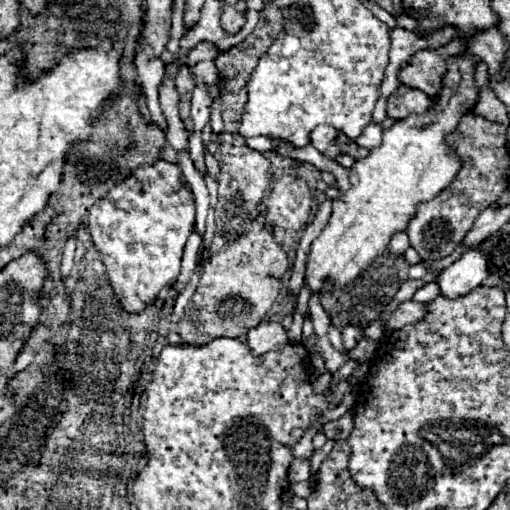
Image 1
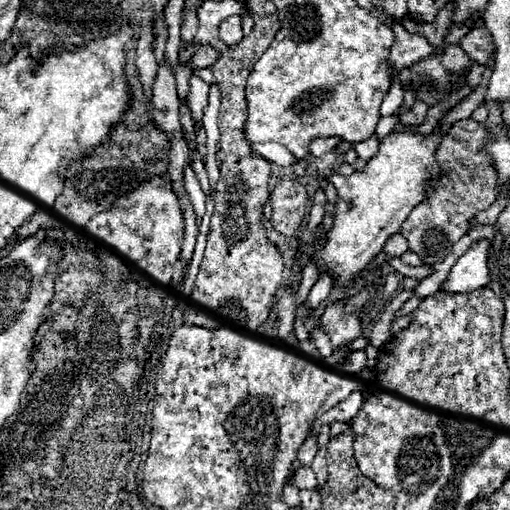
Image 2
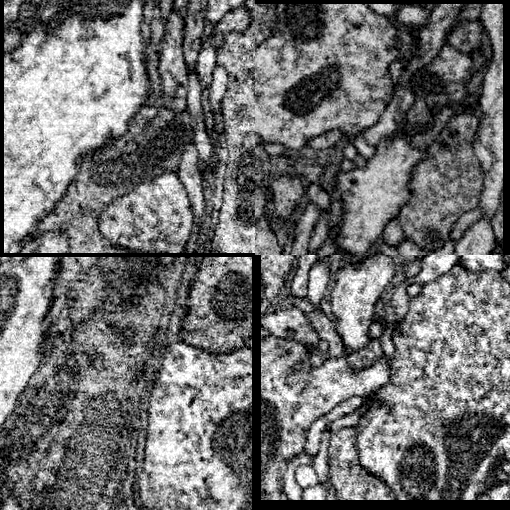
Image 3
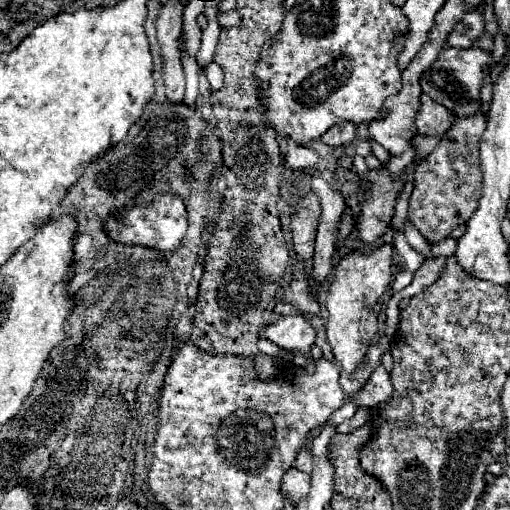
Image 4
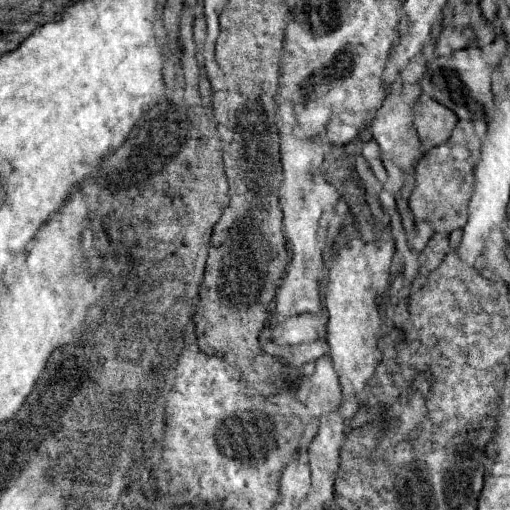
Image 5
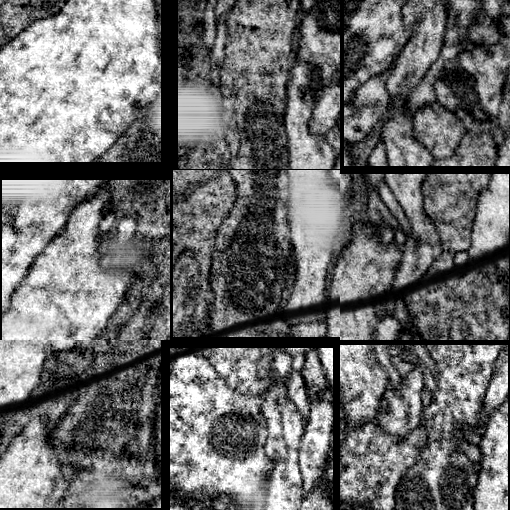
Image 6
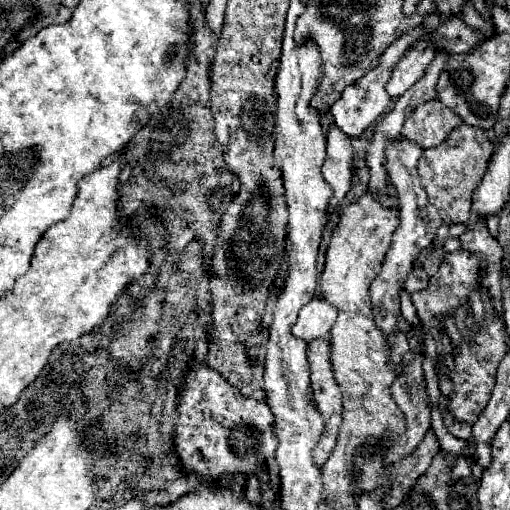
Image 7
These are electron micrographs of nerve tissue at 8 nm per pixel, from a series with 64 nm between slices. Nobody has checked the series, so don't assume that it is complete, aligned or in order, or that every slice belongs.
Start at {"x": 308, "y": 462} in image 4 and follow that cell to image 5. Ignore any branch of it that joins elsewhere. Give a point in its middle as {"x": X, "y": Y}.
{"x": 312, "y": 430}

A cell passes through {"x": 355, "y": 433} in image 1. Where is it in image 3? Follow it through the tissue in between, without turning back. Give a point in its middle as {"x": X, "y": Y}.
{"x": 435, "y": 435}

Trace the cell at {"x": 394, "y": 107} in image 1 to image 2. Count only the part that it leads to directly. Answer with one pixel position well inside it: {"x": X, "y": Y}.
{"x": 415, "y": 116}

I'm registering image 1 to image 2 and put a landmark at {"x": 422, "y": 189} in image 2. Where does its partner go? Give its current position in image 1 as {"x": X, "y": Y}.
{"x": 426, "y": 181}

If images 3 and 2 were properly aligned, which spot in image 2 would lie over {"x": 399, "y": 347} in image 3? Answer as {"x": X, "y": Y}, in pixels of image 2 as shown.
{"x": 388, "y": 369}

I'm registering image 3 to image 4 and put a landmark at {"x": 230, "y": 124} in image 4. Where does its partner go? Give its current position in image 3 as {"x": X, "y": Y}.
{"x": 234, "y": 121}

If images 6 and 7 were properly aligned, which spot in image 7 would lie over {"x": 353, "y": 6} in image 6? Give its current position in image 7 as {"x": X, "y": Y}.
{"x": 349, "y": 6}

